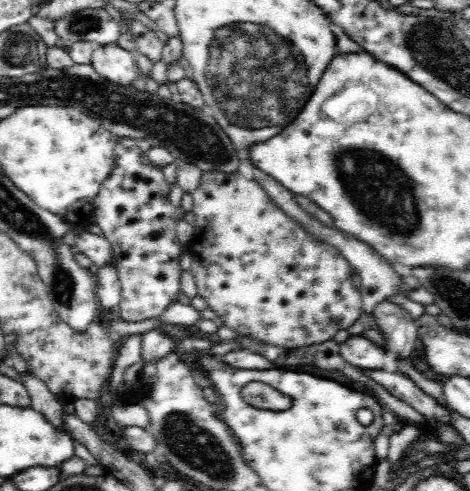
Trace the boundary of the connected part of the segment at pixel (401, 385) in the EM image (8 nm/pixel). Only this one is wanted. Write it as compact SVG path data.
M360 369L366 377L370 377L372 381L376 381L378 385L382 385L382 389L386 389L390 395L398 397L400 401L404 401L408 407L412 407L418 415L424 415L432 421L440 421L440 423L450 423L450 413L446 409L442 409L438 405L438 401L434 401L430 395L426 395L422 389L418 389L406 375L402 375L400 371L390 373L384 369L378 371L368 371L368 369Z

